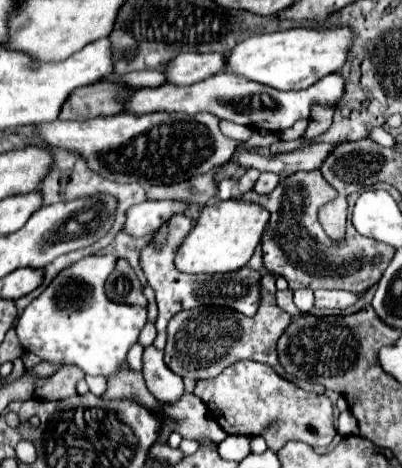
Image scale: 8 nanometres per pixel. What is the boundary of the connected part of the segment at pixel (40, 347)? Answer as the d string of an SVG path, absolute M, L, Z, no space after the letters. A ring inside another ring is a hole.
M89 255L79 259L77 263L65 267L47 287L45 291L31 301L23 315L17 319L17 335L25 351L35 353L41 361L51 365L67 365L73 363L85 371L85 375L103 375L111 377L119 371L123 361L127 359L129 349L137 343L141 329L147 323L147 309L141 305L121 305L105 295L105 279L113 271L117 257L115 255Z

